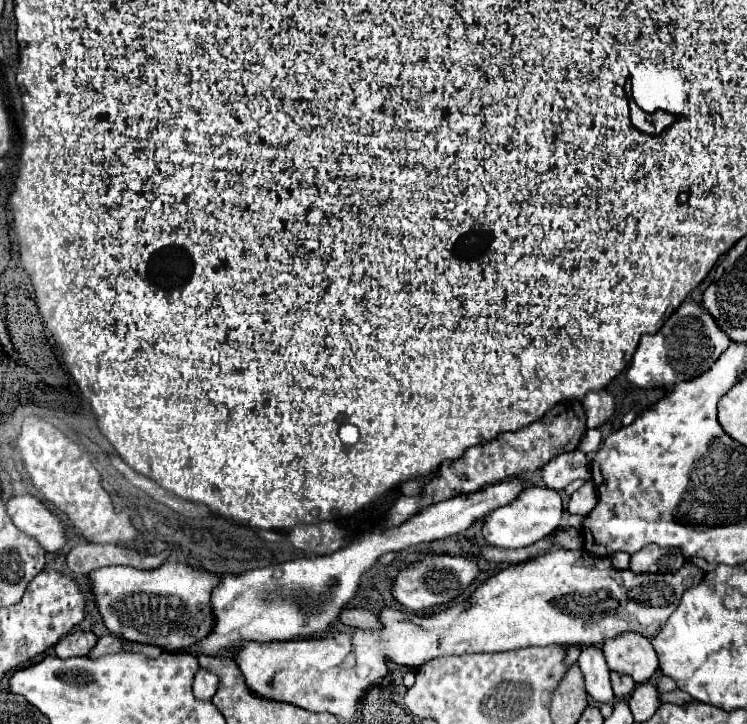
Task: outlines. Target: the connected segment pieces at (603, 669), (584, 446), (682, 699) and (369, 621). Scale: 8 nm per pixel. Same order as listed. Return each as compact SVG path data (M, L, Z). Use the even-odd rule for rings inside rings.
M597 646L583 648L581 656L579 656L579 666L581 666L581 672L585 676L587 694L601 704L613 702L615 694L613 694L611 680L609 680L611 670L607 668L607 662L605 662L601 648L597 648Z
M588 429L583 436L578 449L588 454L599 449L602 443L602 435L599 429Z
M675 690L675 692L669 692L669 694L661 694L659 696L661 702L671 702L671 704L679 704L679 706L687 706L691 702L695 702L691 696L687 696L687 692L683 690Z
M343 610L341 614L341 624L347 624L347 626L353 626L353 628L361 628L361 630L369 630L369 632L379 632L379 628L383 626L381 620L367 612L367 610Z

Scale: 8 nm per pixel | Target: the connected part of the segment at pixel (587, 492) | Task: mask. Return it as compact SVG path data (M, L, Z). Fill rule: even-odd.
M589 480L585 486L581 486L579 490L575 490L569 498L567 510L571 514L589 514L597 504L597 488L595 484Z

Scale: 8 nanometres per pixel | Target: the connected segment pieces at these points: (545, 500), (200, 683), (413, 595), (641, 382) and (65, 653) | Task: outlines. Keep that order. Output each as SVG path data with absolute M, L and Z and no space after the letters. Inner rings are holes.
M541 486L527 488L511 504L493 510L485 518L483 536L485 536L487 544L497 546L497 548L505 548L505 550L525 548L525 546L531 546L531 544L543 540L545 536L553 534L559 528L559 524L561 524L561 516L563 516L561 496L555 490L541 488Z
M201 668L195 674L195 684L193 684L193 692L195 692L197 700L211 700L217 690L217 682L219 682L219 678L215 674Z
M439 554L439 556L427 556L421 562L401 570L397 574L397 580L393 584L393 596L397 598L399 604L403 604L409 610L433 610L439 608L443 604L453 602L455 598L459 598L465 590L469 590L469 586L475 582L475 578L481 574L477 562L467 560L463 556L447 556L447 554Z
M683 302L663 324L657 334L643 336L637 346L631 366L627 370L627 378L631 384L639 388L653 386L655 378L663 384L677 384L683 380L693 380L707 372L711 364L727 350L731 338L715 324L715 318L703 308L701 302Z
M69 632L55 644L55 654L59 658L73 658L73 656L87 656L91 648L97 644L97 636L93 632Z

